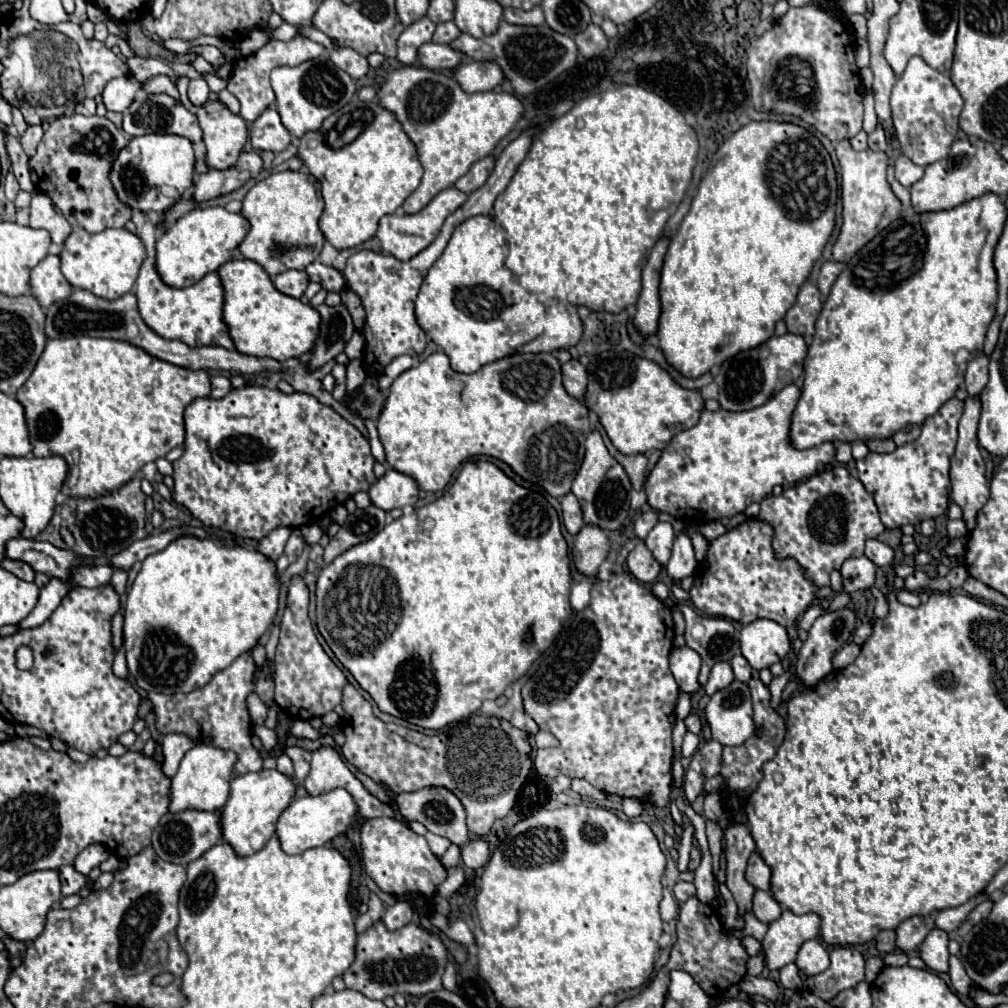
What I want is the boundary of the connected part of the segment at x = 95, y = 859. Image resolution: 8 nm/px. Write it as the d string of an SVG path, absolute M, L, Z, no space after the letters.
M92 844L92 846L84 848L84 850L76 856L76 860L74 860L74 868L76 868L76 872L88 876L90 870L92 870L94 866L100 866L108 856L110 856L110 852L108 852L104 846L100 846L100 844Z

